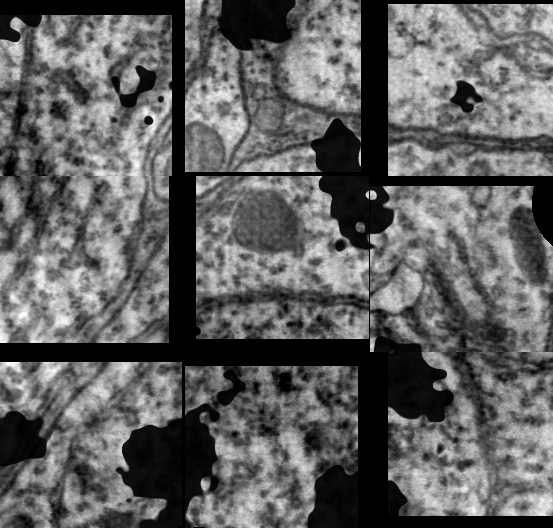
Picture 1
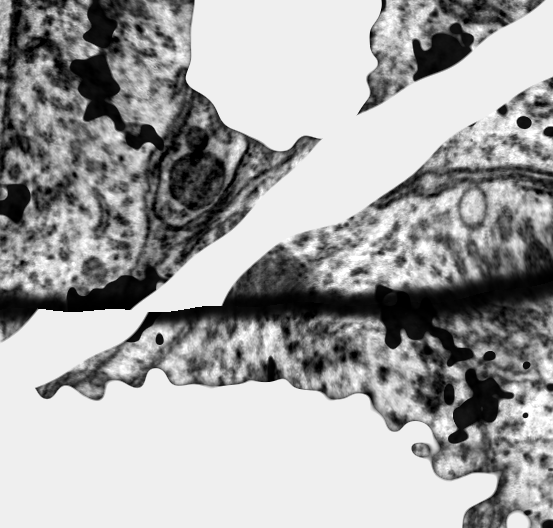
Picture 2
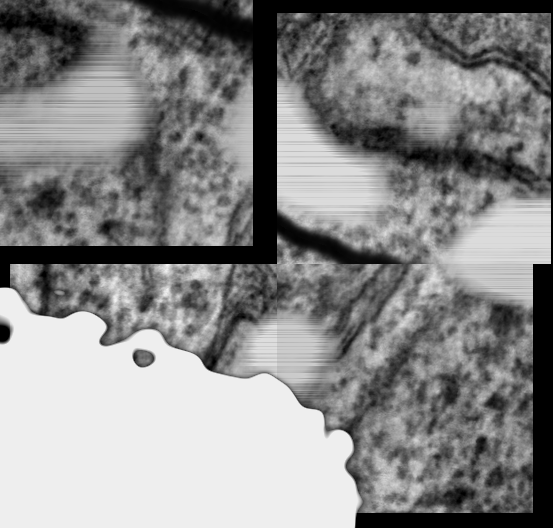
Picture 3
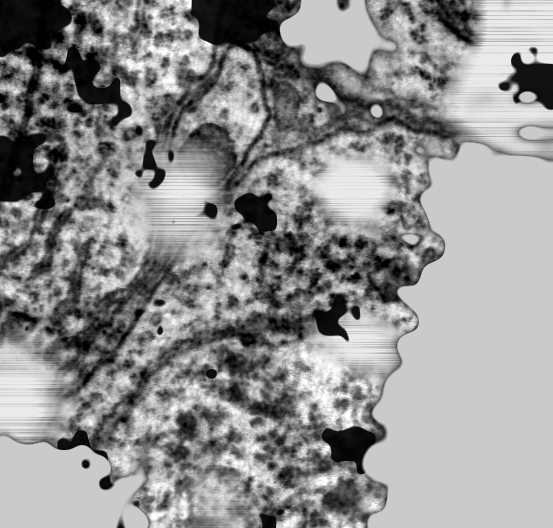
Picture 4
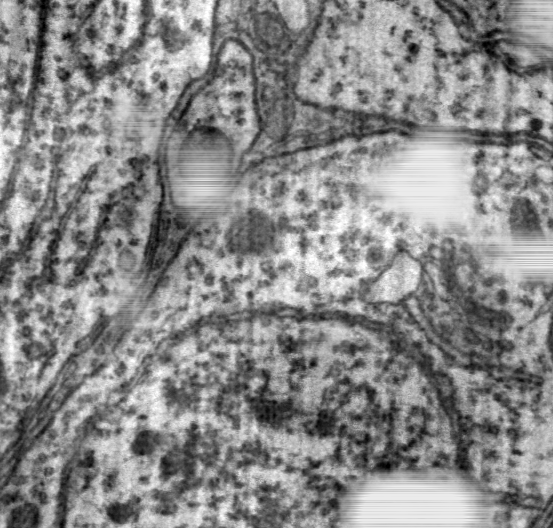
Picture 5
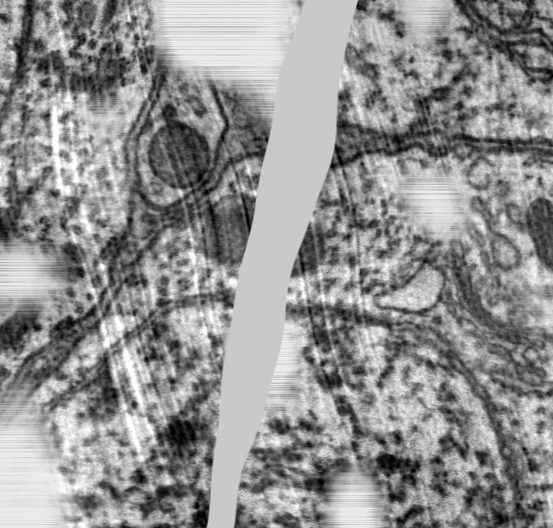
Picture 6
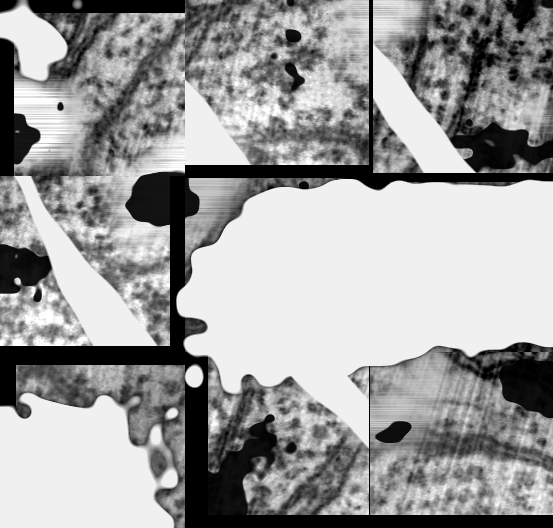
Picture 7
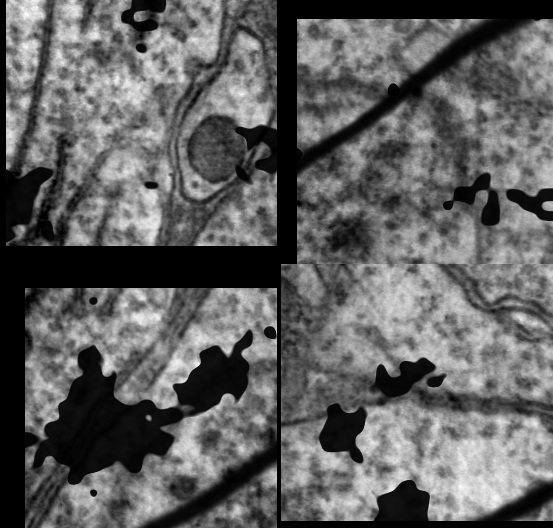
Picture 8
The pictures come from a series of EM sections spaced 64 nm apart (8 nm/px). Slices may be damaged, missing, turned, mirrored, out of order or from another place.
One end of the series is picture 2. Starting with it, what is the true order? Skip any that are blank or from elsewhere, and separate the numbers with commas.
2, 6, 1, 5, 8, 4, 3, 7

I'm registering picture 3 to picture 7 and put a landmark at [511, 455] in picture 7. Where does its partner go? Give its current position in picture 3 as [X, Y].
[487, 162]

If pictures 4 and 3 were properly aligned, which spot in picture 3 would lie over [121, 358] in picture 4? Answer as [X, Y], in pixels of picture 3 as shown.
[384, 320]

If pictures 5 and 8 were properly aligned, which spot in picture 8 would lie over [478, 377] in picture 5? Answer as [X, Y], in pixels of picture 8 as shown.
[486, 108]

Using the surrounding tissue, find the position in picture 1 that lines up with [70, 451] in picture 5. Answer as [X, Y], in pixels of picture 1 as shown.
[67, 460]

